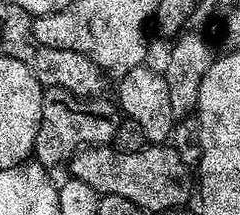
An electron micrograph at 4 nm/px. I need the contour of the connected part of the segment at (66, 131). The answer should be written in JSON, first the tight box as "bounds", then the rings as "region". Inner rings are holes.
{"bounds":[32,86,122,168],"region":[[[57,86],[47,87],[42,100],[42,120],[32,149],[35,161],[45,168],[53,168],[59,162],[67,163],[83,147],[111,143],[118,132],[122,111],[115,101],[107,102],[106,99],[104,96],[80,98]],[[56,122],[60,122],[60,139],[57,142]]]}

